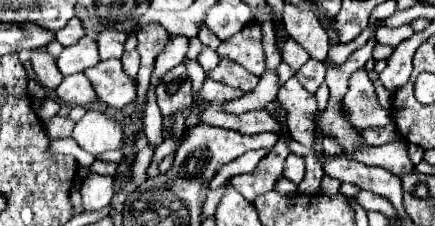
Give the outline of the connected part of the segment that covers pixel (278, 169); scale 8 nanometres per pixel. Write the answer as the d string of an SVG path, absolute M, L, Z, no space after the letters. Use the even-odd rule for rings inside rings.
M273 114L275 120L280 122L283 131L278 142L274 144L274 148L270 150L270 154L266 158L260 160L260 164L248 172L248 174L240 174L234 176L230 180L230 184L250 202L254 202L258 196L262 196L264 192L270 192L276 184L276 180L282 176L282 168L284 168L284 160L290 154L290 148L286 144L286 140L290 140L290 132L287 127L287 116Z

